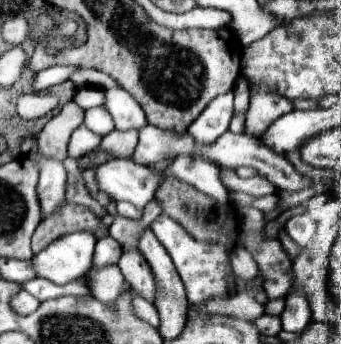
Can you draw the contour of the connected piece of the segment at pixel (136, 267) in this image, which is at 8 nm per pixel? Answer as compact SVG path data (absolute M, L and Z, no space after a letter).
M124 250L122 258L118 262L118 268L130 288L134 288L148 302L154 302L156 282L154 282L154 276L152 276L146 260L142 258L142 254L138 250Z

